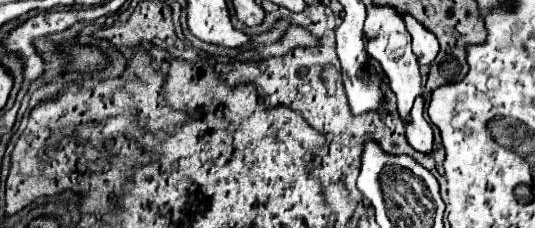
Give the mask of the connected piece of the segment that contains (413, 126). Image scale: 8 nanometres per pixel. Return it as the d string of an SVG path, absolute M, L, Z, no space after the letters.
M418 97L410 109L410 121L404 123L406 129L406 139L408 143L422 153L430 153L432 151L432 127L428 125L428 121L422 117L424 111L424 97Z

